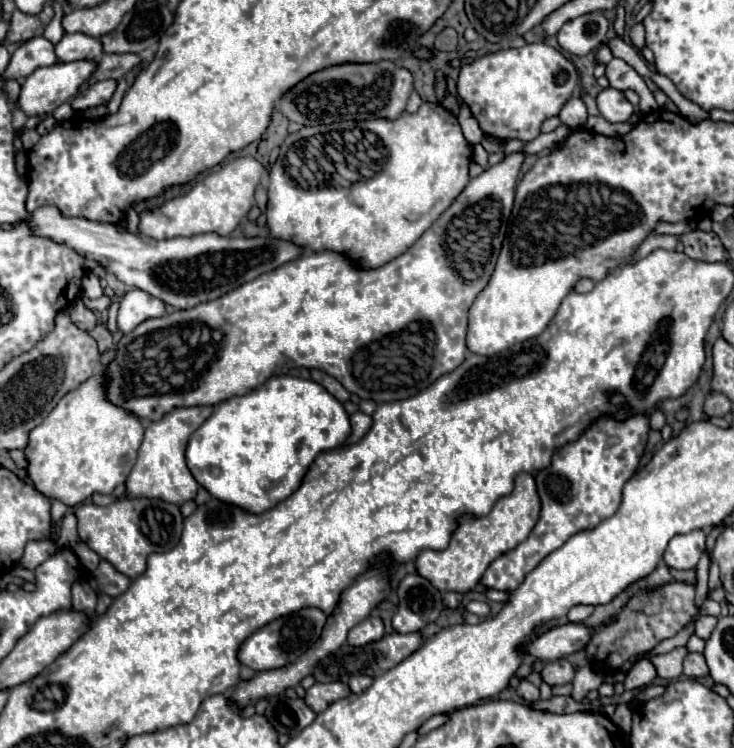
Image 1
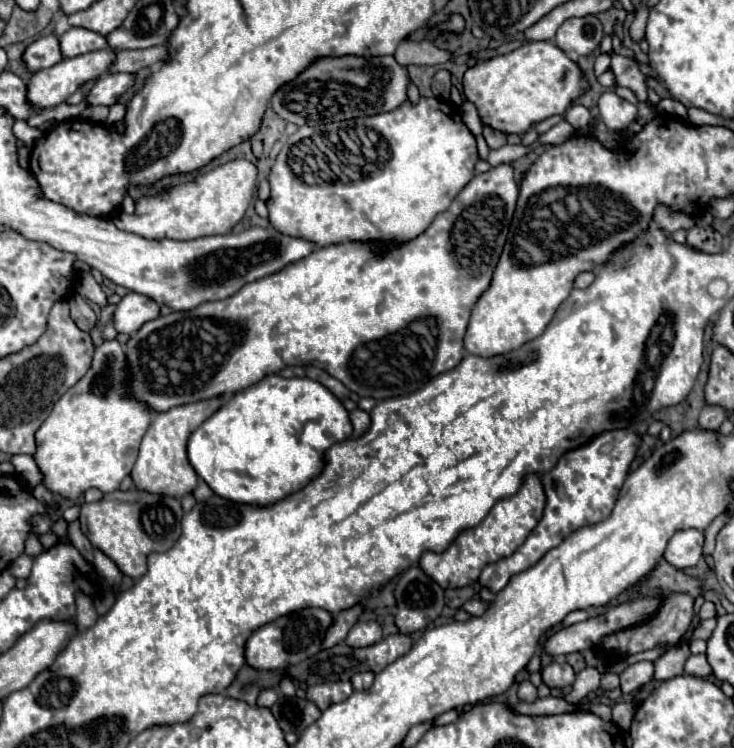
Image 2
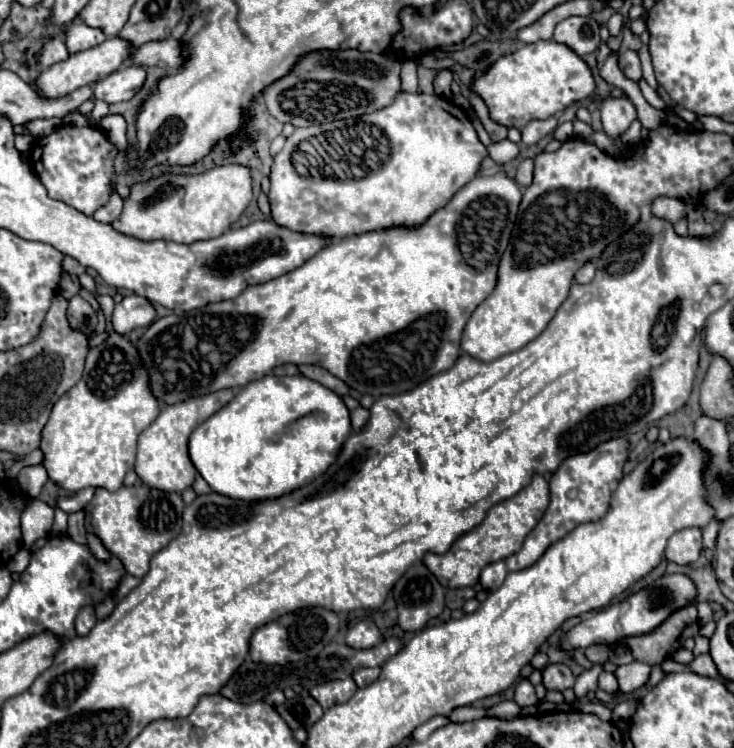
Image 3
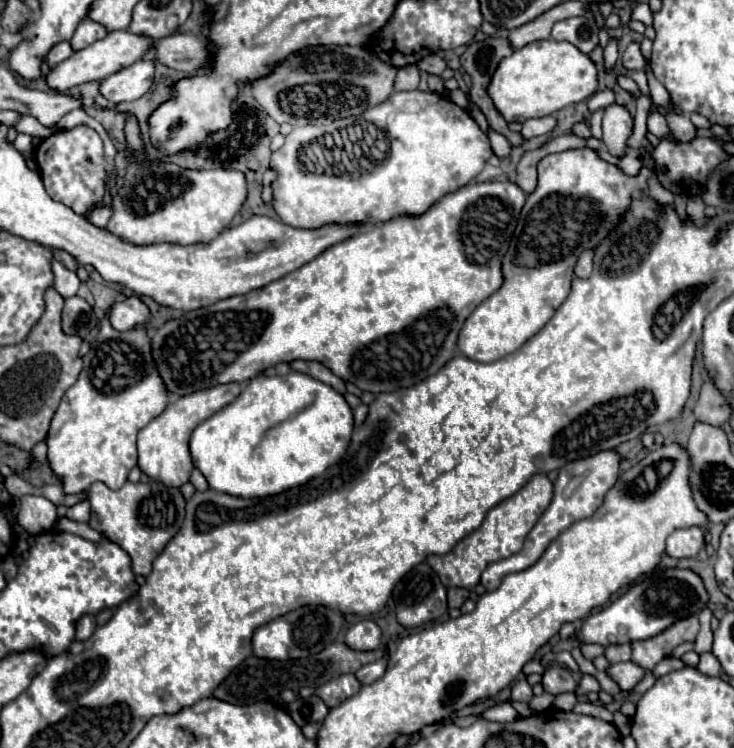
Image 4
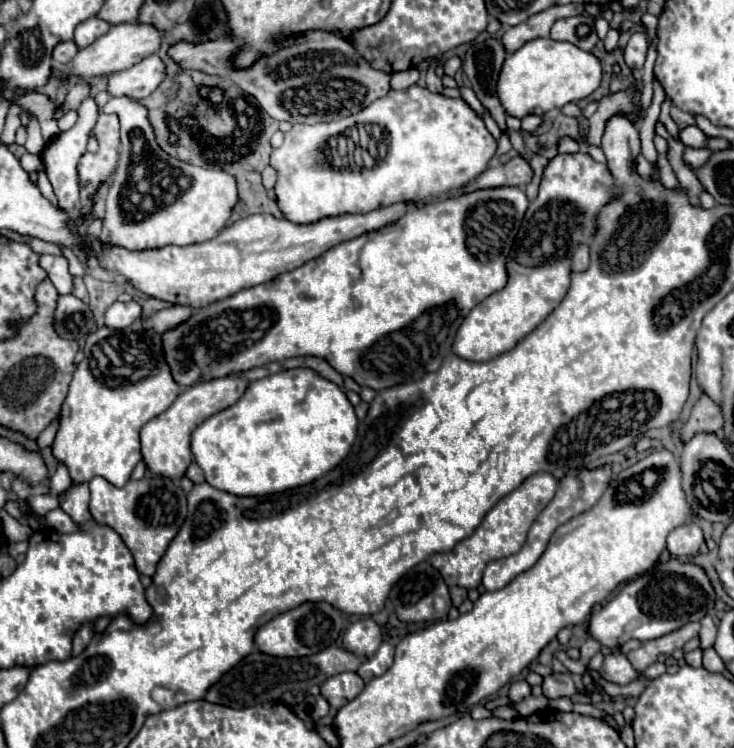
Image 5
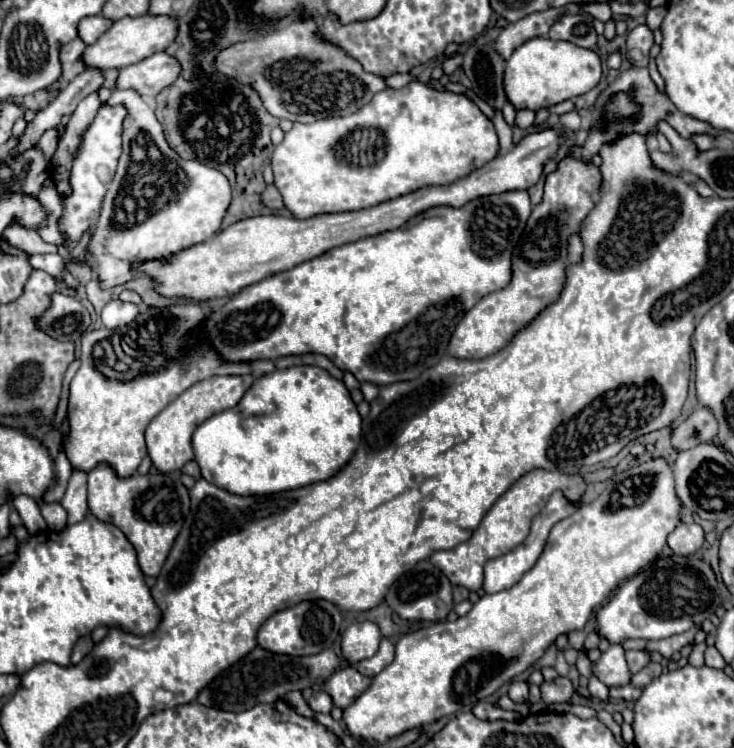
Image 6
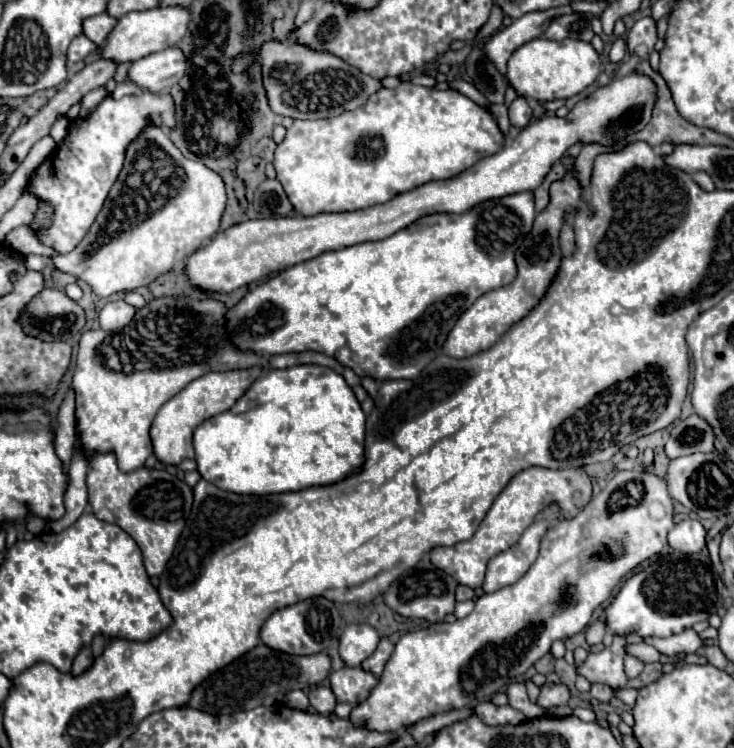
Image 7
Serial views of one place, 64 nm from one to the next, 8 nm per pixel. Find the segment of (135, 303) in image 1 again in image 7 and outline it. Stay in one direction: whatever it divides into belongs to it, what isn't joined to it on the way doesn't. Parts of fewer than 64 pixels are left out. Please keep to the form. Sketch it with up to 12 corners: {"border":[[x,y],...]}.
{"border":[[124,300],[108,302],[100,310],[100,326],[124,328],[136,308]]}

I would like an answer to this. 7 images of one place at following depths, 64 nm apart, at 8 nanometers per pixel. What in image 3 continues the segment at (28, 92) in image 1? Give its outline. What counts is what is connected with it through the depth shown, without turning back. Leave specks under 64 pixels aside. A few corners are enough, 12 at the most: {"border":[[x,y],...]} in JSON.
{"border":[[118,36],[72,54],[36,78],[48,100],[122,68],[132,46]]}

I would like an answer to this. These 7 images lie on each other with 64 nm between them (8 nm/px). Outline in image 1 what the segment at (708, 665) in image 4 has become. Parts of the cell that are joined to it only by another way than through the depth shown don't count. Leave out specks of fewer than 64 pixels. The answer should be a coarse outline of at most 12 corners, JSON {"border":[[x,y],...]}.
{"border":[[702,654],[684,658],[684,676],[702,680],[708,666]]}

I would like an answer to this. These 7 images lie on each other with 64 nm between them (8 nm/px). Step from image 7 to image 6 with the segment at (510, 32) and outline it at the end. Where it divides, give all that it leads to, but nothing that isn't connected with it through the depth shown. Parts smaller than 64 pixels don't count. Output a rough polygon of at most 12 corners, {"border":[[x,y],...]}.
{"border":[[566,8],[534,12],[508,24],[498,40],[498,54],[508,60],[526,40],[548,36]]}

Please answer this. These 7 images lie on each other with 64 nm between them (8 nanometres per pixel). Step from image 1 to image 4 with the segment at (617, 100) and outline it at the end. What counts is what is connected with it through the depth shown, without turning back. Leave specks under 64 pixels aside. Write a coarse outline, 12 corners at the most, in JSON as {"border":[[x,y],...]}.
{"border":[[622,104],[604,108],[604,144],[622,156],[632,114]]}

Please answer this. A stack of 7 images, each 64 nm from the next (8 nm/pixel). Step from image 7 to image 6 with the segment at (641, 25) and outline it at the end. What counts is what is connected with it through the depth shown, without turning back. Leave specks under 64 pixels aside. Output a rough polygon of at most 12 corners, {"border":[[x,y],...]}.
{"border":[[636,26],[628,32],[628,58],[638,50],[634,66],[648,66],[648,52],[654,44],[650,28]]}

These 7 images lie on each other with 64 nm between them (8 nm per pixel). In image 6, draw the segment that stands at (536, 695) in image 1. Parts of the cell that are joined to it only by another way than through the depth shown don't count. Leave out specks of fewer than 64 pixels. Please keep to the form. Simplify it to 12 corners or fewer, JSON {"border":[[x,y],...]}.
{"border":[[512,682],[508,696],[514,702],[528,700],[528,682]]}

